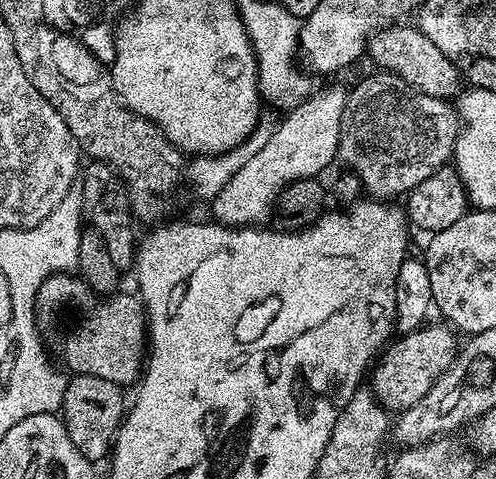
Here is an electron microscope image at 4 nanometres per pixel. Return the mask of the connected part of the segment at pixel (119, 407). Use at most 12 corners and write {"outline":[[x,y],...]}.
{"outline":[[75,374],[62,420],[74,447],[99,463],[126,416],[125,390]]}

